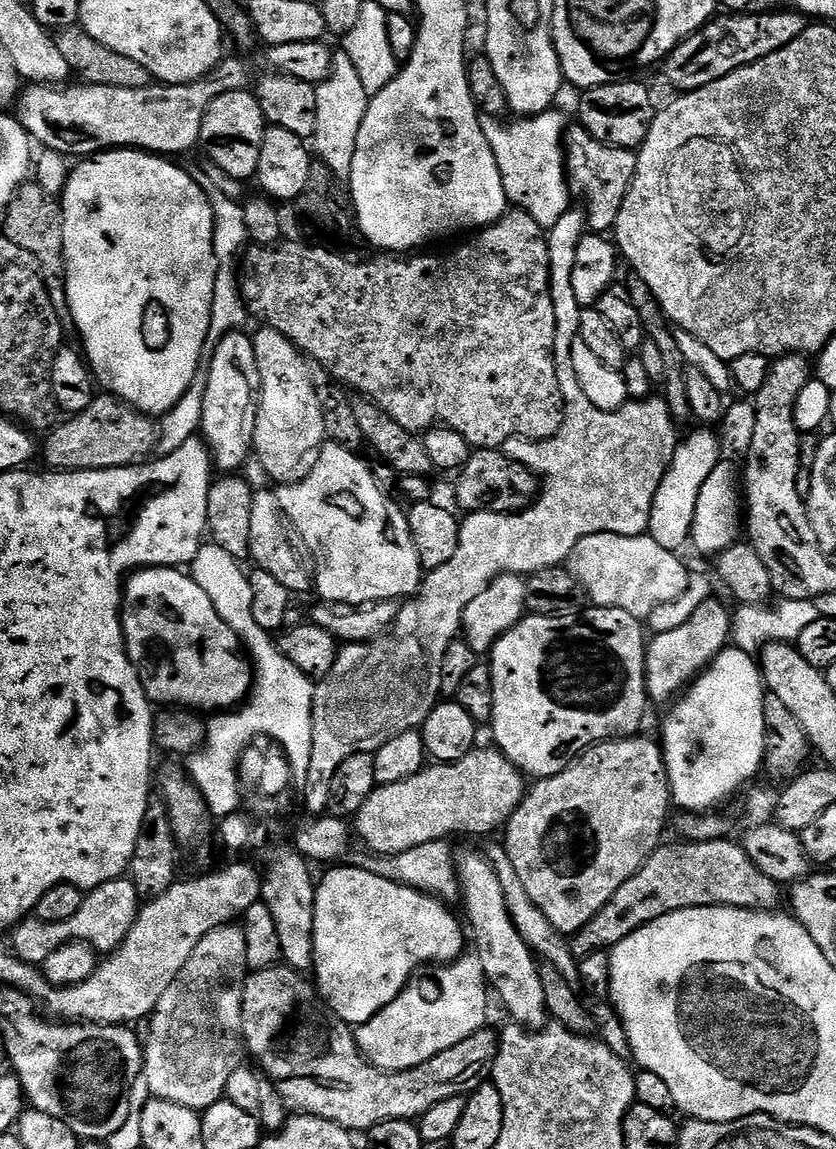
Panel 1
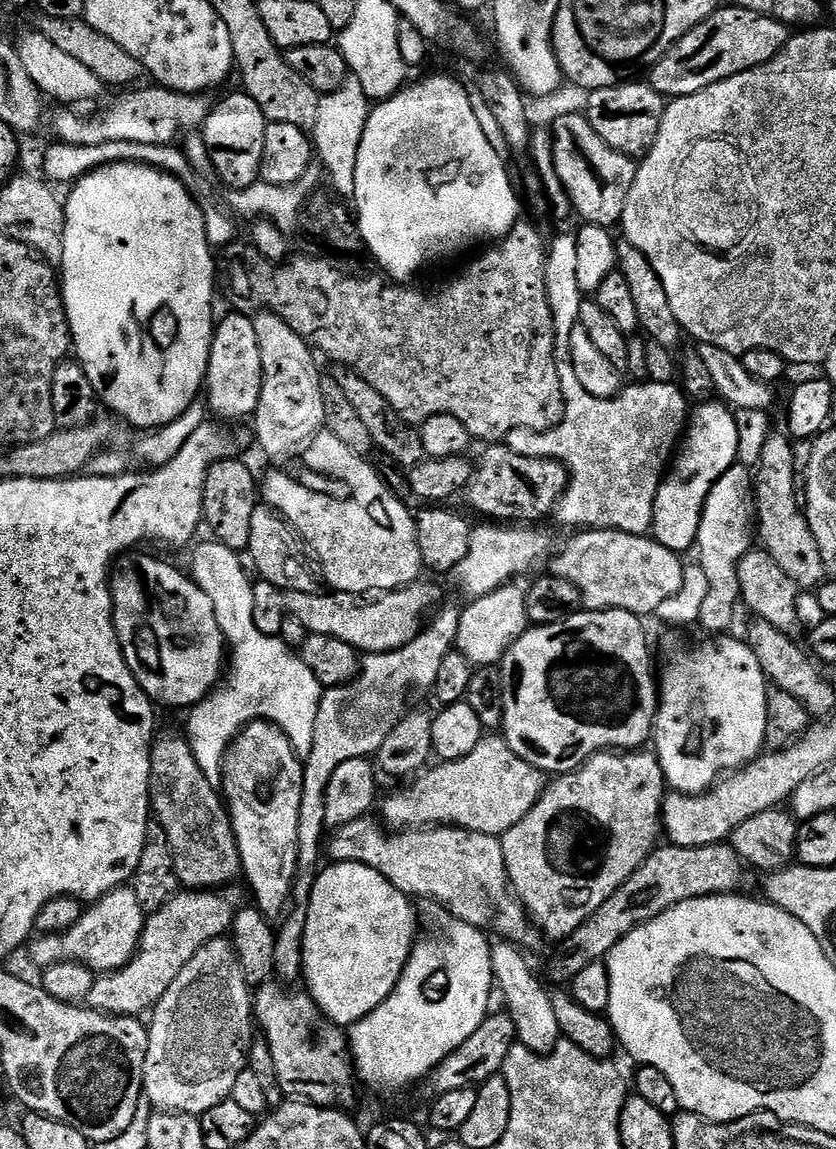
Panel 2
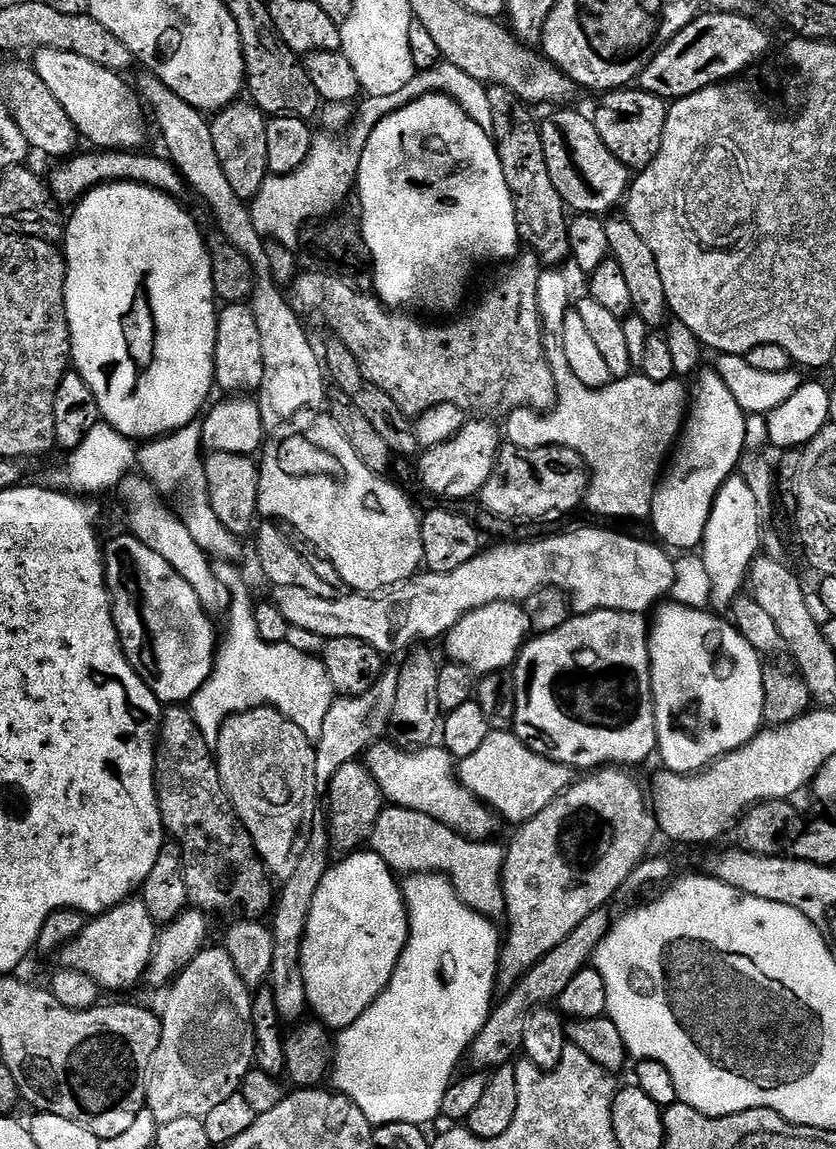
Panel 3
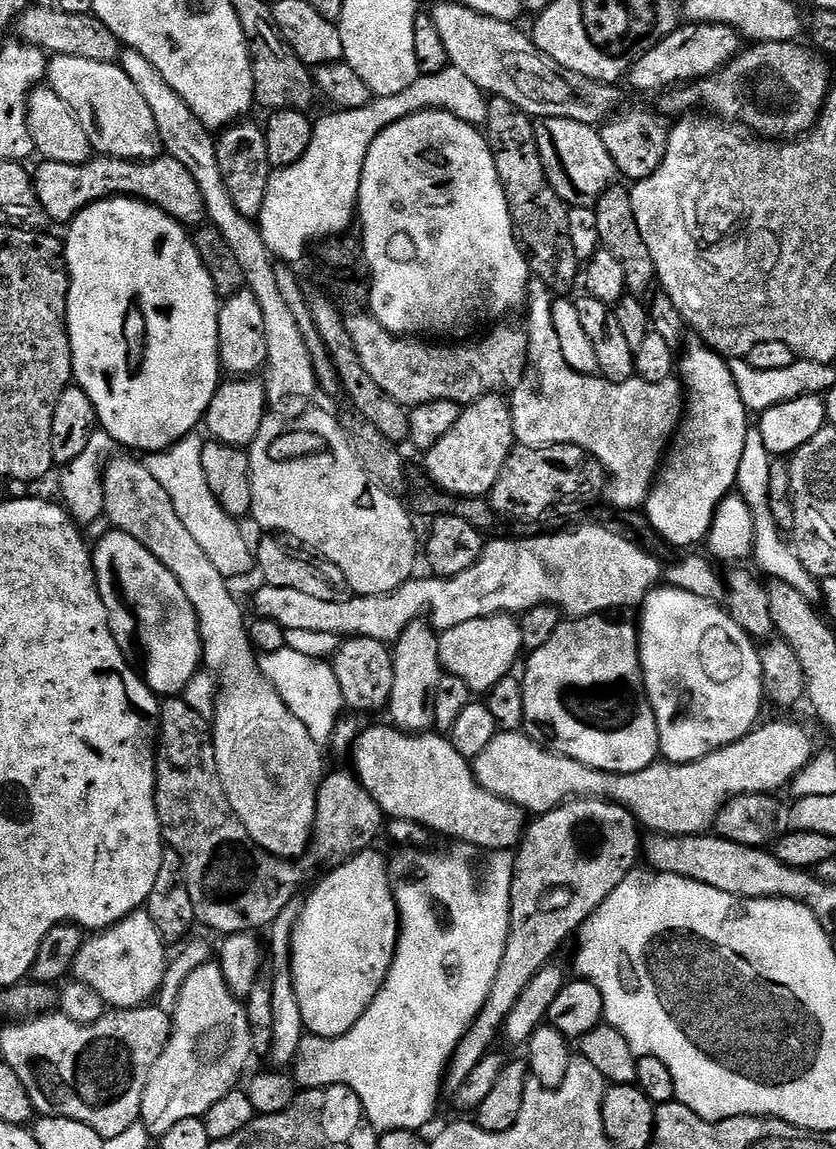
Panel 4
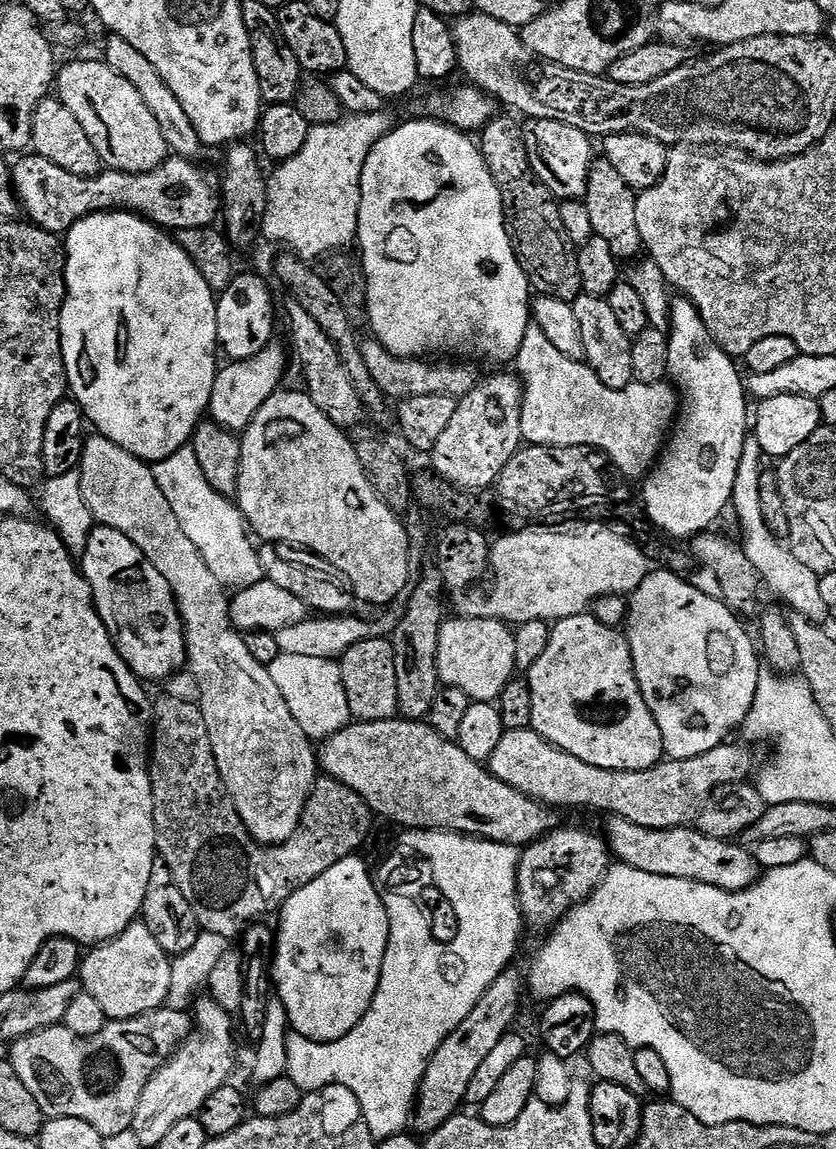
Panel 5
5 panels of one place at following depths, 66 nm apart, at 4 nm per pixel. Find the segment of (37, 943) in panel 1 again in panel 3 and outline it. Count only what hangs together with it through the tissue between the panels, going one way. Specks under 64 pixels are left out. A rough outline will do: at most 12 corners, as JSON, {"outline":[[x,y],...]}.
{"outline":[[143,899],[91,917],[59,967],[105,993],[145,979],[158,925]]}

